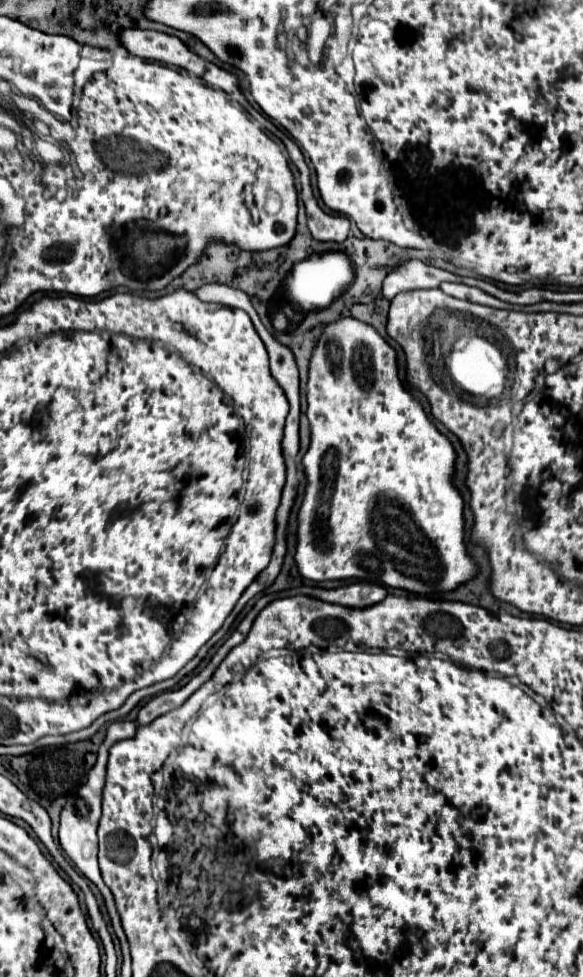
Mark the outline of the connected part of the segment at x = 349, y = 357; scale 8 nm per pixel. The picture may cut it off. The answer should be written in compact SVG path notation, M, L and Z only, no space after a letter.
M344 317L338 321L328 323L324 327L316 347L312 349L310 365L308 365L308 387L306 387L306 399L308 399L308 421L310 421L310 447L306 455L302 457L304 475L306 475L306 489L304 499L298 511L298 531L296 531L296 567L298 573L304 579L310 581L344 581L344 579L360 579L368 583L380 583L382 587L394 587L404 589L416 595L424 597L438 597L440 593L450 593L458 589L462 583L476 579L480 573L480 567L476 559L468 553L466 545L466 521L464 521L464 499L454 483L456 473L456 451L446 435L442 435L436 425L428 419L424 413L422 403L400 383L398 377L398 363L396 363L396 351L378 335L374 327L368 327L366 323L360 323L358 319Z

